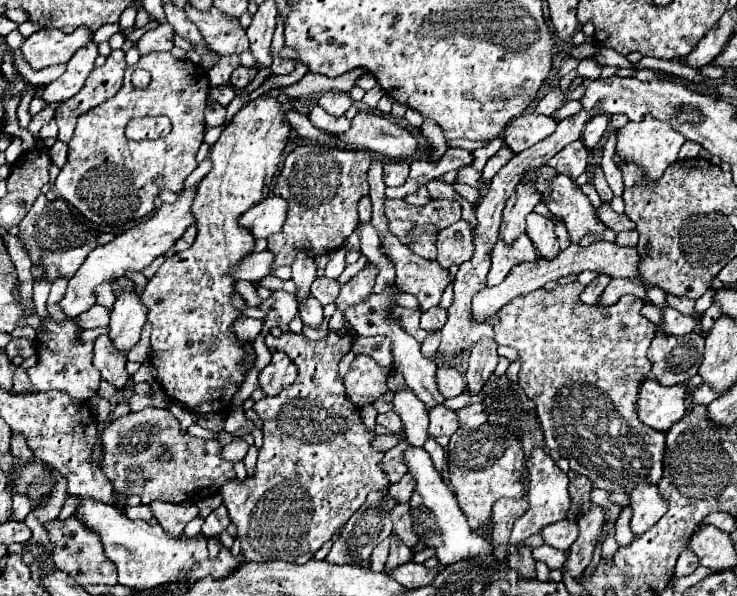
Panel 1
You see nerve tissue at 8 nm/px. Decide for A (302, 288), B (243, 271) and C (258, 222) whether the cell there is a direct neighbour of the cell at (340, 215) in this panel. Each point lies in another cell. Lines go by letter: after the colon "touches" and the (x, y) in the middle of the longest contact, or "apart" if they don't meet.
A: touches (302, 253)
B: touches (272, 259)
C: touches (286, 213)

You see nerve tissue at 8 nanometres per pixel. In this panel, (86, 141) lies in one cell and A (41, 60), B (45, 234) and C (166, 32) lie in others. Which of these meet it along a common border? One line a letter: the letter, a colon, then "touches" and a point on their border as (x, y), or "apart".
A: apart
B: touches (63, 199)
C: touches (155, 51)

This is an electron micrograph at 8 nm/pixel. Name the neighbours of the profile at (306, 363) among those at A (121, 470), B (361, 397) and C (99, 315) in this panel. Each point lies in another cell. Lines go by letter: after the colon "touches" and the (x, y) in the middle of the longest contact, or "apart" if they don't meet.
A: touches (225, 482)
B: touches (375, 359)
C: apart

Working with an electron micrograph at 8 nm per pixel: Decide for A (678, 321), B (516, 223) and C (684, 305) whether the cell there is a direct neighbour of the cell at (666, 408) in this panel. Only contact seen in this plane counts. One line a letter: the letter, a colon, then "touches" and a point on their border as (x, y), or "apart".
A: apart
B: apart
C: apart

